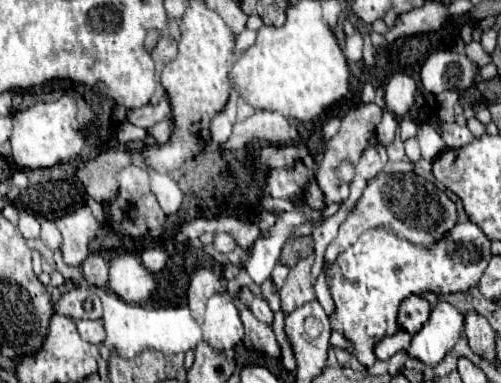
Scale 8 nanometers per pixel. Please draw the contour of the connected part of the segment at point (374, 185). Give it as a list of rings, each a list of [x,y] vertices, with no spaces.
[[[379,174],[379,176],[375,176],[373,180],[369,180],[367,188],[363,190],[363,196],[361,196],[359,204],[355,206],[355,210],[341,224],[337,238],[327,246],[327,252],[323,258],[323,270],[315,282],[315,292],[317,292],[319,304],[323,306],[323,310],[329,316],[333,314],[335,302],[329,292],[329,274],[327,274],[329,264],[341,252],[345,252],[351,244],[355,244],[361,232],[381,226],[383,230],[393,232],[399,238],[403,238],[415,246],[431,248],[449,234],[449,230],[457,224],[457,218],[459,218],[459,212],[457,212],[455,202],[449,200],[443,190],[437,190],[437,186],[433,182],[421,180],[421,176],[417,176],[417,174]]]

